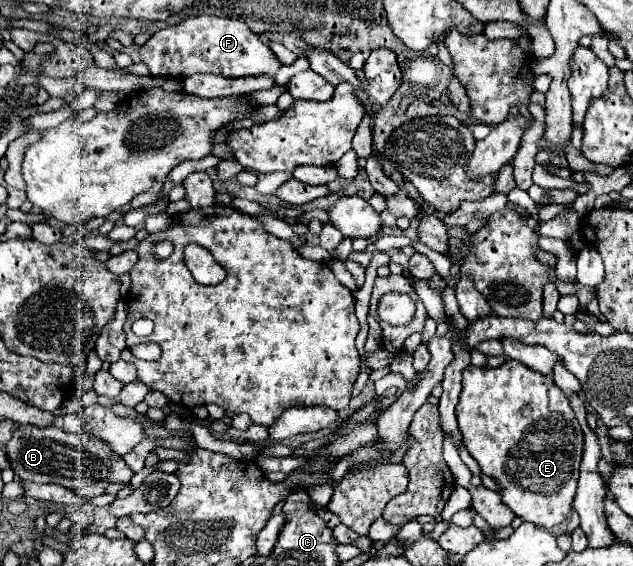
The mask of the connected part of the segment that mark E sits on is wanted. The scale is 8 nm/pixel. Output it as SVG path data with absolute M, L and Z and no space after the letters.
M507 360L499 368L469 366L463 376L463 390L457 404L457 424L465 448L477 460L481 472L495 480L503 502L515 516L541 528L559 526L569 516L581 464L583 436L573 410L569 408L567 396L555 386L551 376L533 372L515 360Z

